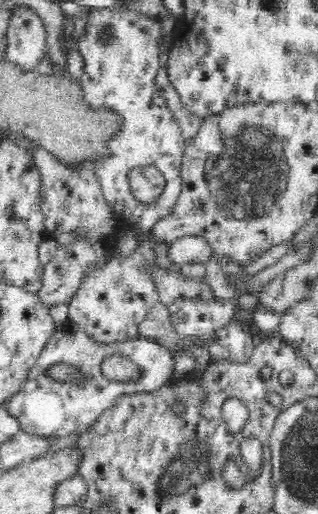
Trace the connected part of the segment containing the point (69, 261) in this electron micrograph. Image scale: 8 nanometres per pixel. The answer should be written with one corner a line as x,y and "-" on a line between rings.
75,240
67,246
58,244
52,260
44,265
43,285
38,292
44,304
50,306
69,303
82,274
88,268
88,264
96,262
96,260
102,260
102,258
104,258
104,247
100,244
92,245
92,243
87,244
87,242
79,242
79,240

